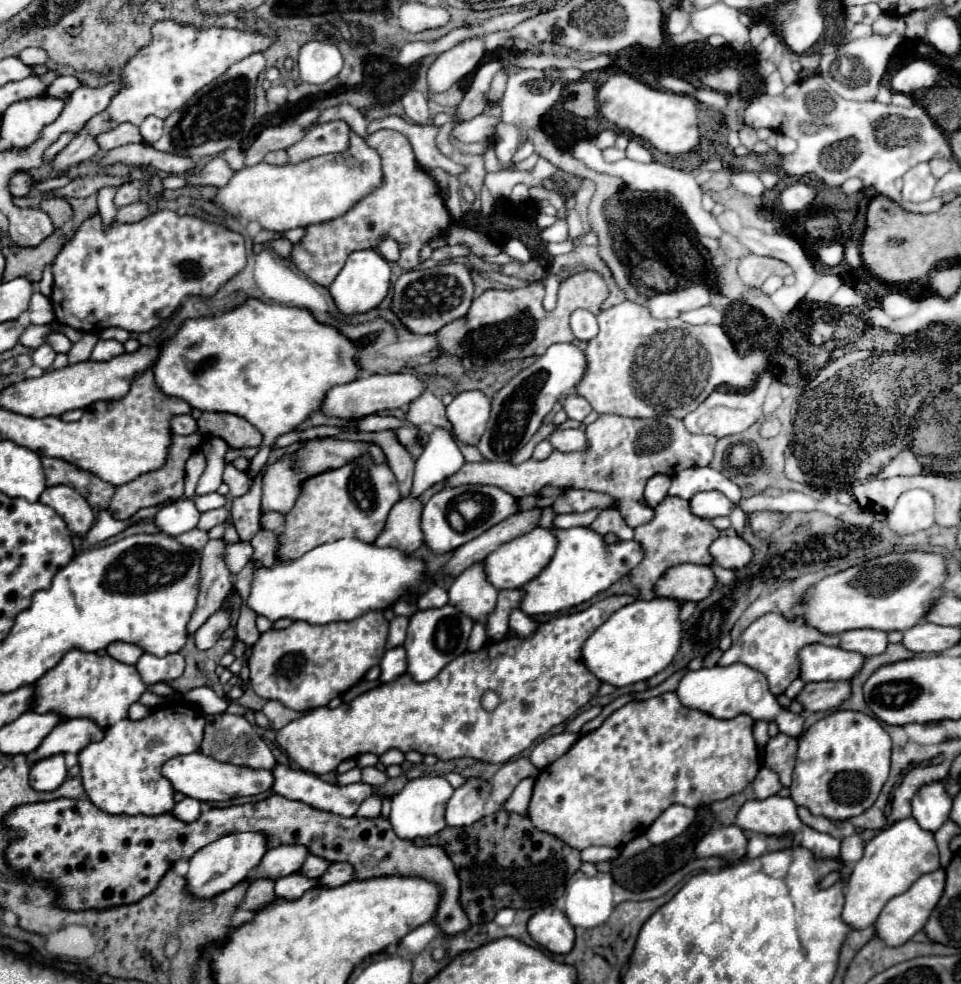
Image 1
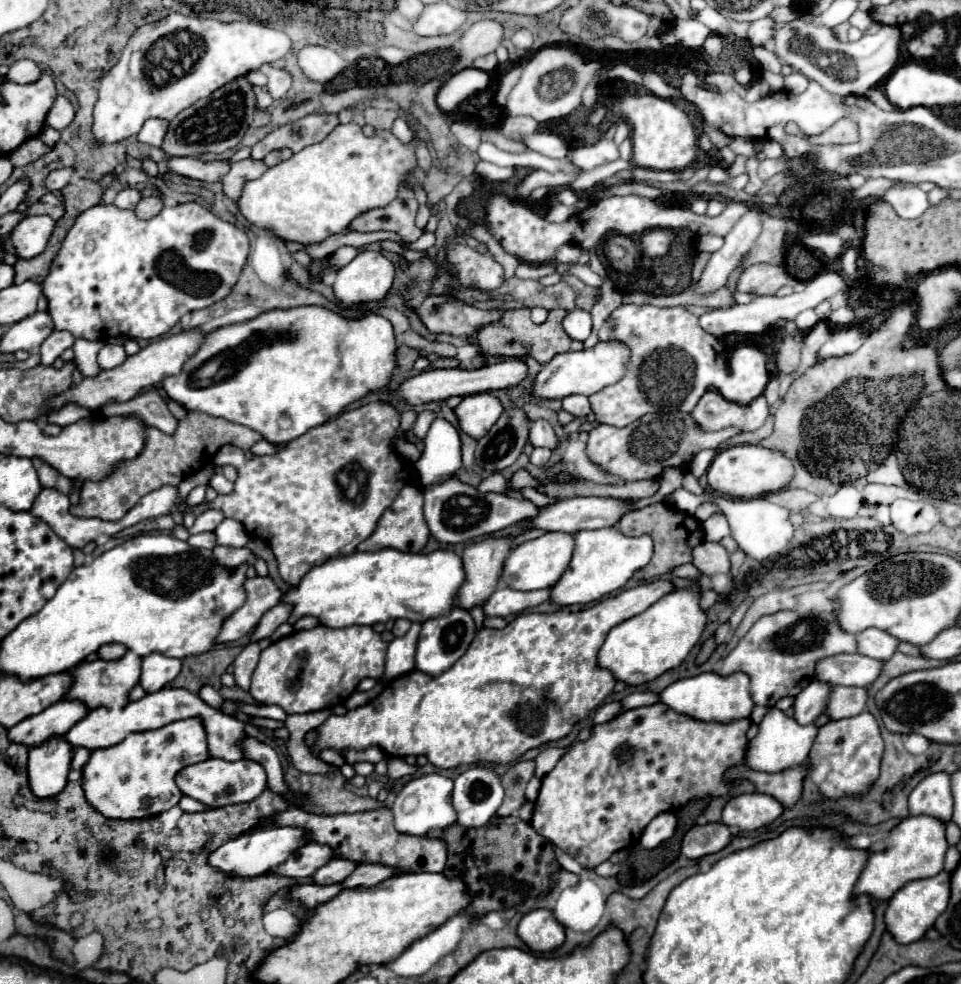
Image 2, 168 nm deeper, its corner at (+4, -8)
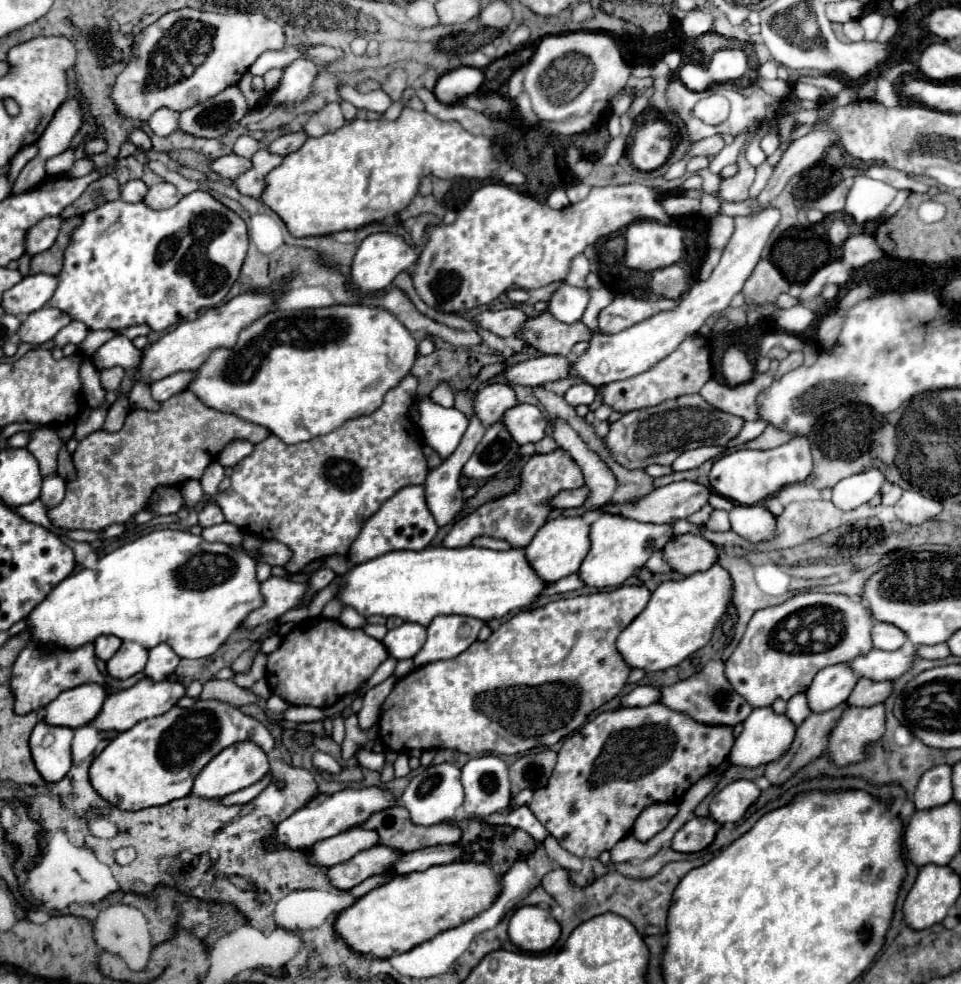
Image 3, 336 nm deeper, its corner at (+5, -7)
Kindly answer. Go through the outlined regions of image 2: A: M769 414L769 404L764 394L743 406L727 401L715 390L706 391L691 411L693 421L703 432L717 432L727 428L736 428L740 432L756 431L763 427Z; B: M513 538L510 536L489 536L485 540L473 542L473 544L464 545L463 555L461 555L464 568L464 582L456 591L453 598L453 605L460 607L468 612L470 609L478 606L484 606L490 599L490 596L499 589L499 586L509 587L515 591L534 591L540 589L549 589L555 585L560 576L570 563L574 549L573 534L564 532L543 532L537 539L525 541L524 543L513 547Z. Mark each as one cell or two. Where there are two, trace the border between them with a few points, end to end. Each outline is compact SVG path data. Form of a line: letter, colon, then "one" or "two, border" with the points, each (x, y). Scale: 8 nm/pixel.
A: one
B: two, border (513, 547), (503, 560), (498, 577), (500, 584)

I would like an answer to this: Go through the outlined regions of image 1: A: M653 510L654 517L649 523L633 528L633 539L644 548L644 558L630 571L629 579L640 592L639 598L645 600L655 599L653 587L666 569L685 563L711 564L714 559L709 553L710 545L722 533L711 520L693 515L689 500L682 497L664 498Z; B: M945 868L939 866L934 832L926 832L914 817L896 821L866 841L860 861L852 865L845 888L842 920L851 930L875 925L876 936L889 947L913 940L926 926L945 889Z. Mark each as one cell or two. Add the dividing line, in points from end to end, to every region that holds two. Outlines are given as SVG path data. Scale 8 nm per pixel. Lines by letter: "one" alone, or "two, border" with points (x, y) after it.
A: one
B: two, border (939, 868), (922, 874), (903, 892), (896, 894), (881, 909), (875, 924)

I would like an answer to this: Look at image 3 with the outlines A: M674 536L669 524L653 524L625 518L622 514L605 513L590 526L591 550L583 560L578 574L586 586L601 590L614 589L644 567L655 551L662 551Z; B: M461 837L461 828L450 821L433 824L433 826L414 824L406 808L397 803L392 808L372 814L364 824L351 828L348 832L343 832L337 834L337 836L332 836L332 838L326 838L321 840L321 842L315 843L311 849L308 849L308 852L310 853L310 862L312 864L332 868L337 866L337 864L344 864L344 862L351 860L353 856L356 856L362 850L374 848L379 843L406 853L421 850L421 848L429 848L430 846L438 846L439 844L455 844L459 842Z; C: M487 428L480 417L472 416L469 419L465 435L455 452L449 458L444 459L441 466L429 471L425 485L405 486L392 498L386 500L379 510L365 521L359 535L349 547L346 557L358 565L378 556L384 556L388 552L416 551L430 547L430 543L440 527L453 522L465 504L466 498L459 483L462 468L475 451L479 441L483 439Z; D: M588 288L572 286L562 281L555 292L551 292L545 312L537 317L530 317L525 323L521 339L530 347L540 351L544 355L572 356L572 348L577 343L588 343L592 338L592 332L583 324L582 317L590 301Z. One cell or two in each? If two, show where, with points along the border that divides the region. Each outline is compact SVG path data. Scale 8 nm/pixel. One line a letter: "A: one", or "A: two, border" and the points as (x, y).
A: one
B: two, border (359, 826), (375, 830), (380, 842)
C: two, border (424, 485), (426, 505), (439, 527)
D: two, border (545, 311), (567, 323), (581, 321)

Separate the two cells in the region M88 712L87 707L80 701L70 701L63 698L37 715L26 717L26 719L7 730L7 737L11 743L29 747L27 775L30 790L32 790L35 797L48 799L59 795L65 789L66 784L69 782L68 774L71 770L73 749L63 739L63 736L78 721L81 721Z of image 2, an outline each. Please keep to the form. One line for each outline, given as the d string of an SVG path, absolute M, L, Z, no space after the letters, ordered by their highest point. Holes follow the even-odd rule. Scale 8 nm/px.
M61 699L37 715L26 717L7 730L11 743L26 747L40 747L42 743L55 737L63 737L89 710L80 701Z
M55 737L40 747L29 748L27 775L35 797L59 795L69 782L73 749L63 737Z

